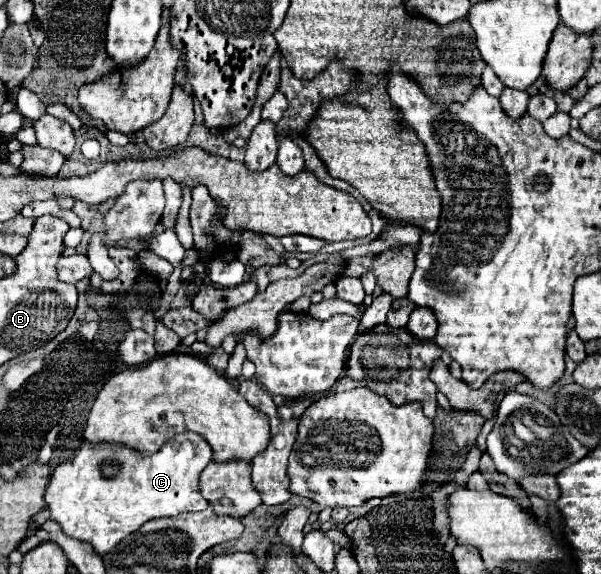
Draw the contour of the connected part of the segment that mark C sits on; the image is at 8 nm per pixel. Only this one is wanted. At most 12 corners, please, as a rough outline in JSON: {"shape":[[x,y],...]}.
{"shape":[[82,442],[46,488],[50,520],[106,556],[152,518],[200,512],[212,448],[150,458]]}

